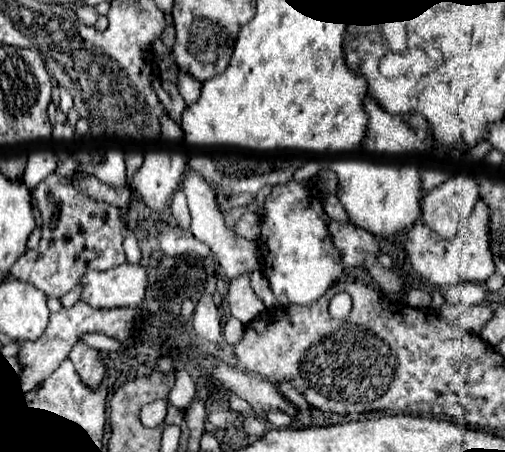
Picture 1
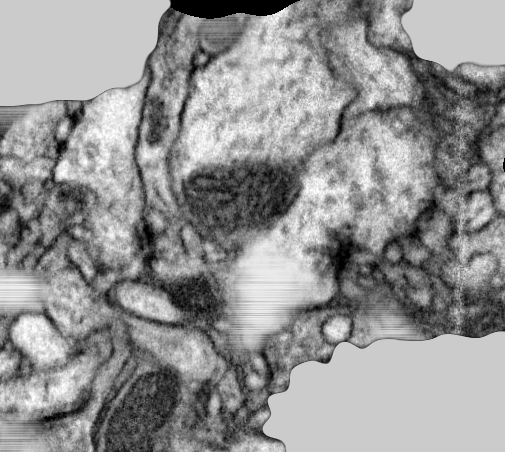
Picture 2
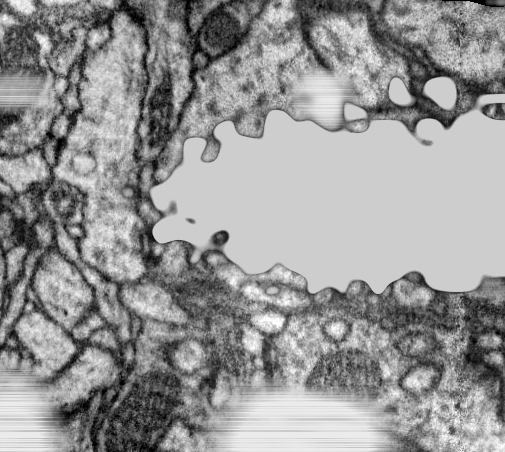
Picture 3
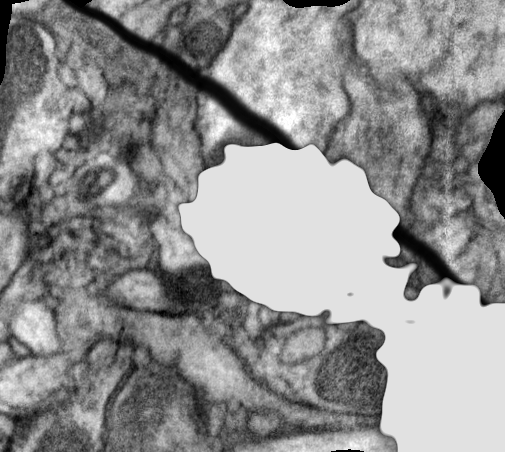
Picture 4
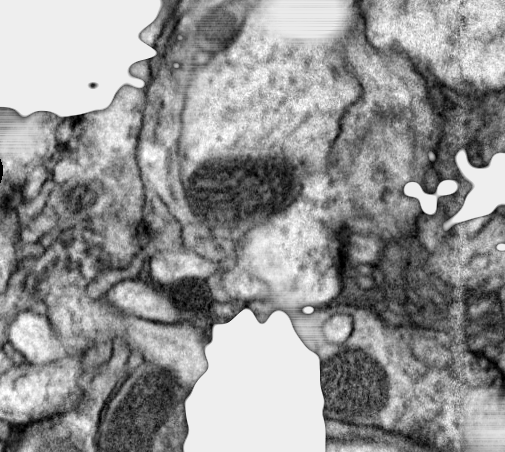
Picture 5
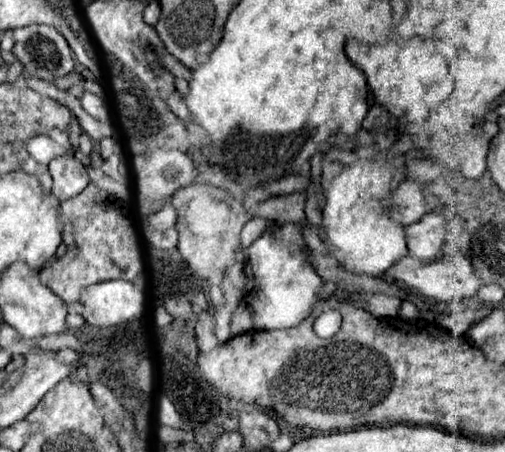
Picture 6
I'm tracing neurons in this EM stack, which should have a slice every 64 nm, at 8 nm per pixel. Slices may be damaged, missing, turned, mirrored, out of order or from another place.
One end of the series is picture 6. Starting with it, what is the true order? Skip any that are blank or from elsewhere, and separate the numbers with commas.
6, 1, 4, 5, 2, 3

